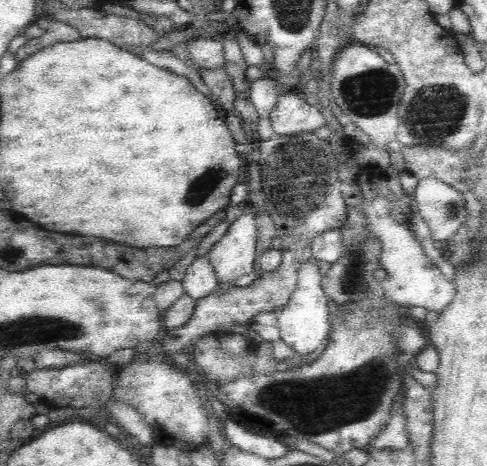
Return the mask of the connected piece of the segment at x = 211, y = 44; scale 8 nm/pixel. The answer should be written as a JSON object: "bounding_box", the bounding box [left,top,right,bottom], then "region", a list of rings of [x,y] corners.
{"bounding_box":[187,36,226,70],"region":[[[212,36],[202,37],[196,40],[188,40],[187,54],[190,61],[199,68],[207,68],[208,70],[216,70],[226,66],[224,61],[224,42],[213,40]]]}

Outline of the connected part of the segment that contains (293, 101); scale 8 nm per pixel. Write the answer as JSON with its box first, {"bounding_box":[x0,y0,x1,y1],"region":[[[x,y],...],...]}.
{"bounding_box":[270,90,326,135],"region":[[[300,90],[281,94],[270,119],[275,123],[276,134],[278,135],[298,135],[298,134],[314,134],[321,126],[326,125],[326,112],[322,110],[321,104],[318,102],[314,106],[308,104]]]}

